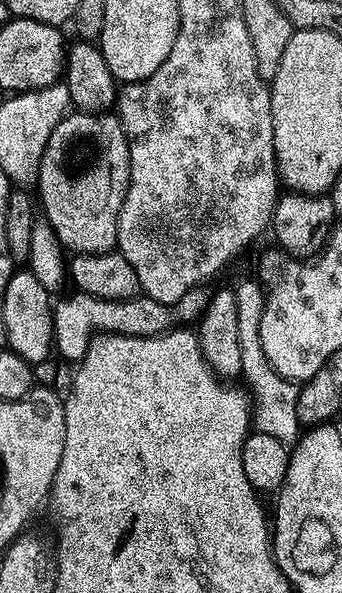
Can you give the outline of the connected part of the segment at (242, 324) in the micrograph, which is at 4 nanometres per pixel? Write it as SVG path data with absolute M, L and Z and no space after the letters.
M259 280L244 281L241 285L237 284L235 290L238 301L238 340L242 346L242 377L243 380L248 380L247 388L254 402L251 428L257 433L274 435L274 439L291 447L300 440L301 434L296 420L300 390L297 382L282 379L282 375L278 375L278 371L270 367L270 361L266 359L266 353L262 351L260 323L264 310L264 290Z

